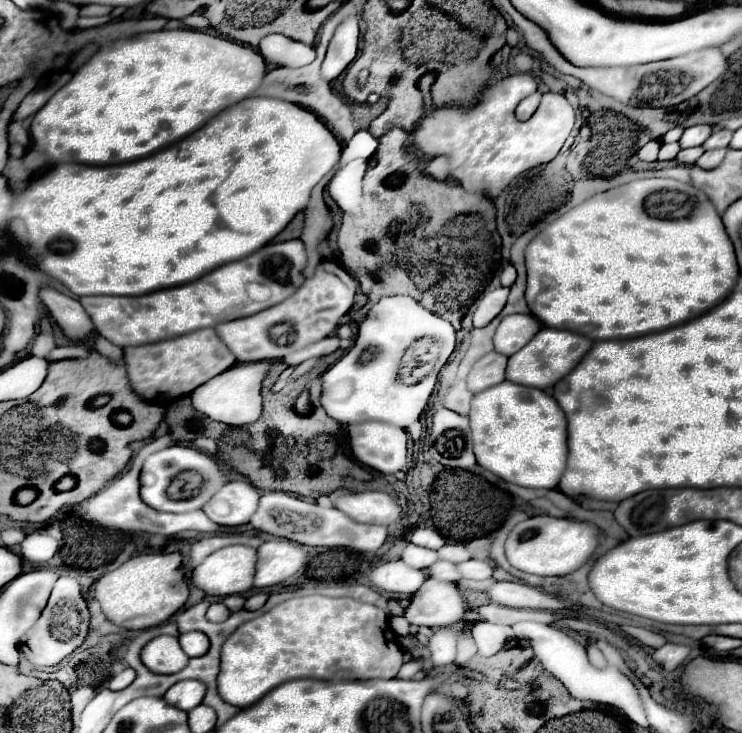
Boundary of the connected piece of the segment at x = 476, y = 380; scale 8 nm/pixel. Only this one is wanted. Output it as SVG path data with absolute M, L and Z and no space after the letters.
M499 352L485 354L481 360L475 362L475 366L471 368L471 372L467 376L469 390L473 394L477 394L489 386L503 382L505 380L505 366L507 366L507 356L501 356Z

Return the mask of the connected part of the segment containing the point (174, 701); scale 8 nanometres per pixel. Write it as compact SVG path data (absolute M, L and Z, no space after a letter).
M181 680L177 684L173 684L165 696L163 696L171 706L179 708L179 710L193 710L195 706L199 706L205 698L205 684L201 680Z

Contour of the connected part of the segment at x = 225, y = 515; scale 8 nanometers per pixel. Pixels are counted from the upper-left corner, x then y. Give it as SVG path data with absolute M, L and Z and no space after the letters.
M227 482L205 506L203 512L221 526L241 526L247 524L251 514L257 510L259 490L245 482Z

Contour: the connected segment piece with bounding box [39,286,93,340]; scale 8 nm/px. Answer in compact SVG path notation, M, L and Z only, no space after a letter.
M43 286L39 298L69 340L85 340L93 332L93 322L75 298L69 298L51 286Z

